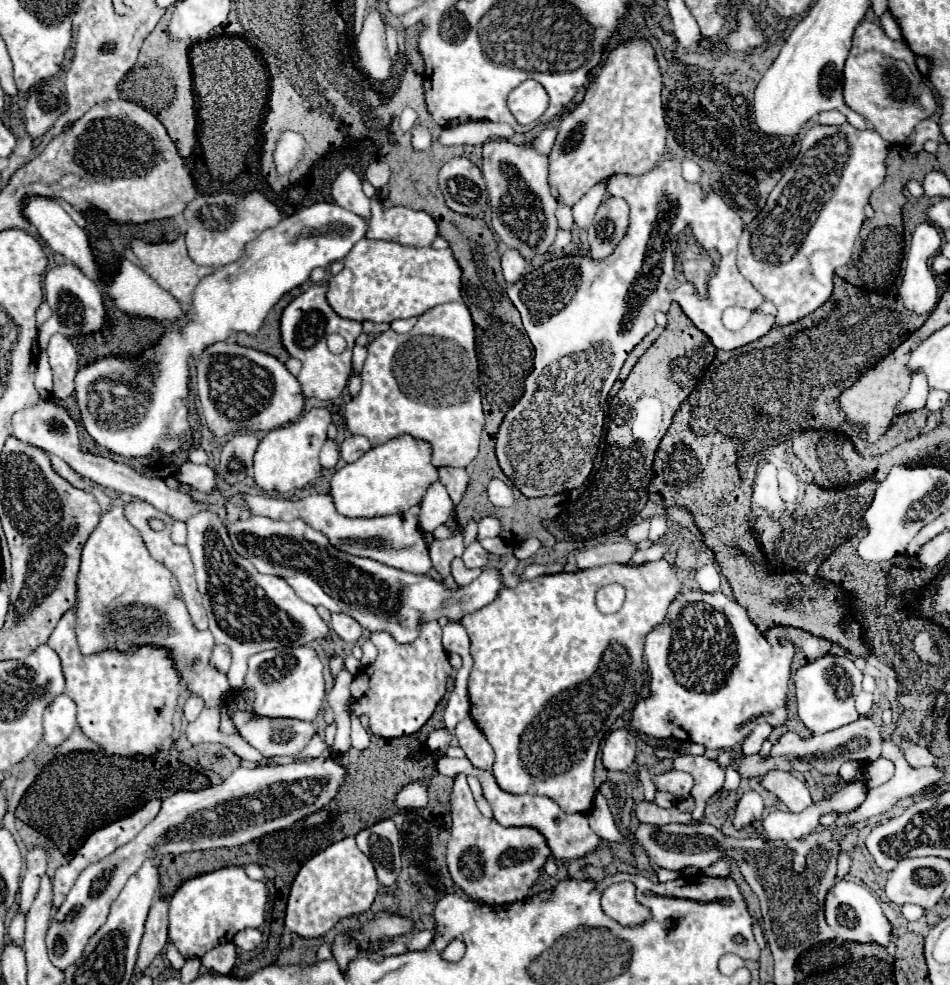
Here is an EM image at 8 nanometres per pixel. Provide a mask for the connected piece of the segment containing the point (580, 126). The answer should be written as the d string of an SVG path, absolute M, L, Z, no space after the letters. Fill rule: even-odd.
M628 40L610 52L606 64L598 68L582 104L560 122L558 138L552 148L554 152L550 154L550 188L558 202L574 206L602 178L610 178L614 174L644 174L658 164L666 148L668 132L660 90L660 70L650 42Z

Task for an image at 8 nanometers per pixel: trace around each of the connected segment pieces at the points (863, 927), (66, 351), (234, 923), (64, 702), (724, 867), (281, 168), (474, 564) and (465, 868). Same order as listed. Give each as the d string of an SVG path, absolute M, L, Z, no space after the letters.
M838 880L828 892L824 900L824 914L828 926L838 934L842 940L854 940L854 942L876 942L880 946L890 944L892 926L882 914L882 908L878 900L872 896L872 892L858 882L852 880Z
M56 334L48 344L48 358L54 370L54 390L56 398L68 398L74 394L74 374L78 368L78 352L76 346L64 336Z
M222 868L186 880L170 900L168 938L186 958L200 958L218 944L228 944L246 928L260 928L264 922L268 890L264 882L246 876L244 868Z
M68 694L56 696L44 712L44 740L48 746L60 746L76 726L76 704Z
M720 858L712 866L702 870L706 876L730 876L730 862L726 858Z
M284 130L276 142L276 150L274 150L274 170L278 176L286 176L290 174L296 164L300 162L302 154L306 148L306 140L300 132L292 132L292 130Z
M474 542L474 544L466 546L462 560L464 560L466 568L486 568L488 566L488 552L482 550L482 546Z
M466 776L454 778L452 790L452 838L448 842L448 870L452 880L474 900L488 906L512 904L526 898L526 890L538 880L550 848L534 828L504 828L484 818L472 798Z

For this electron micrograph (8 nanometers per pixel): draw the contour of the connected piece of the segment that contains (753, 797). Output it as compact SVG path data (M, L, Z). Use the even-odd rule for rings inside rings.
M748 790L740 796L738 804L736 804L736 814L734 814L734 828L746 828L750 826L756 816L762 816L764 810L764 802L762 796L756 790Z

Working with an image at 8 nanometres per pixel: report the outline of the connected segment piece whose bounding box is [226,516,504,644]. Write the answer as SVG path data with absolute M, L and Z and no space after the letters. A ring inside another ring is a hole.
M250 516L248 520L228 522L232 548L250 560L258 572L284 578L294 592L312 606L326 606L330 612L344 612L356 618L370 632L390 632L400 644L416 640L420 624L448 616L450 622L460 622L464 614L476 612L494 602L504 588L498 568L486 568L482 574L458 590L448 590L432 576L416 576L404 570L384 566L372 558L346 554L330 544L330 540L296 518L290 522L272 520L268 516Z

